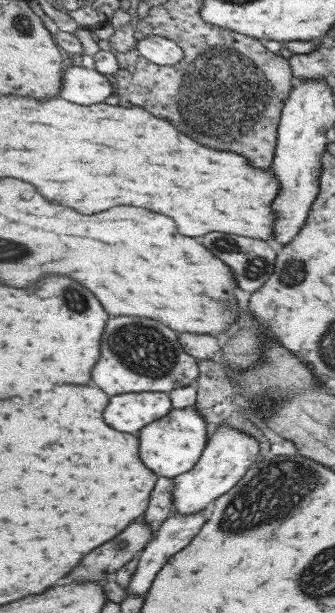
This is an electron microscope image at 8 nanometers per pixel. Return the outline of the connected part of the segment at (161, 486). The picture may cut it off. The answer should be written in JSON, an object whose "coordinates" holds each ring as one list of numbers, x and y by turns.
{"coordinates":[[158,477,158,483,151,492,150,506,146,514,141,517,153,527,153,535,156,535,165,520,175,513,173,490,175,490,174,478]]}

